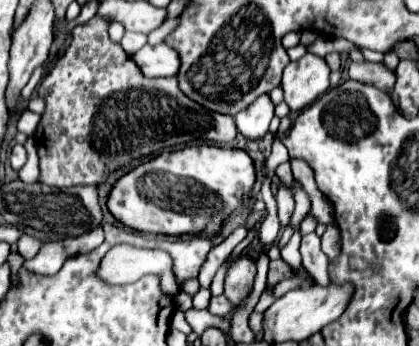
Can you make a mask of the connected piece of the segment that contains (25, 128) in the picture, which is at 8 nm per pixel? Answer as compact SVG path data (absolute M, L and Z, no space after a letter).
M22 110L20 116L18 116L18 132L24 132L26 136L32 136L34 130L36 130L36 124L40 120L40 114L36 112L30 112L30 110Z

